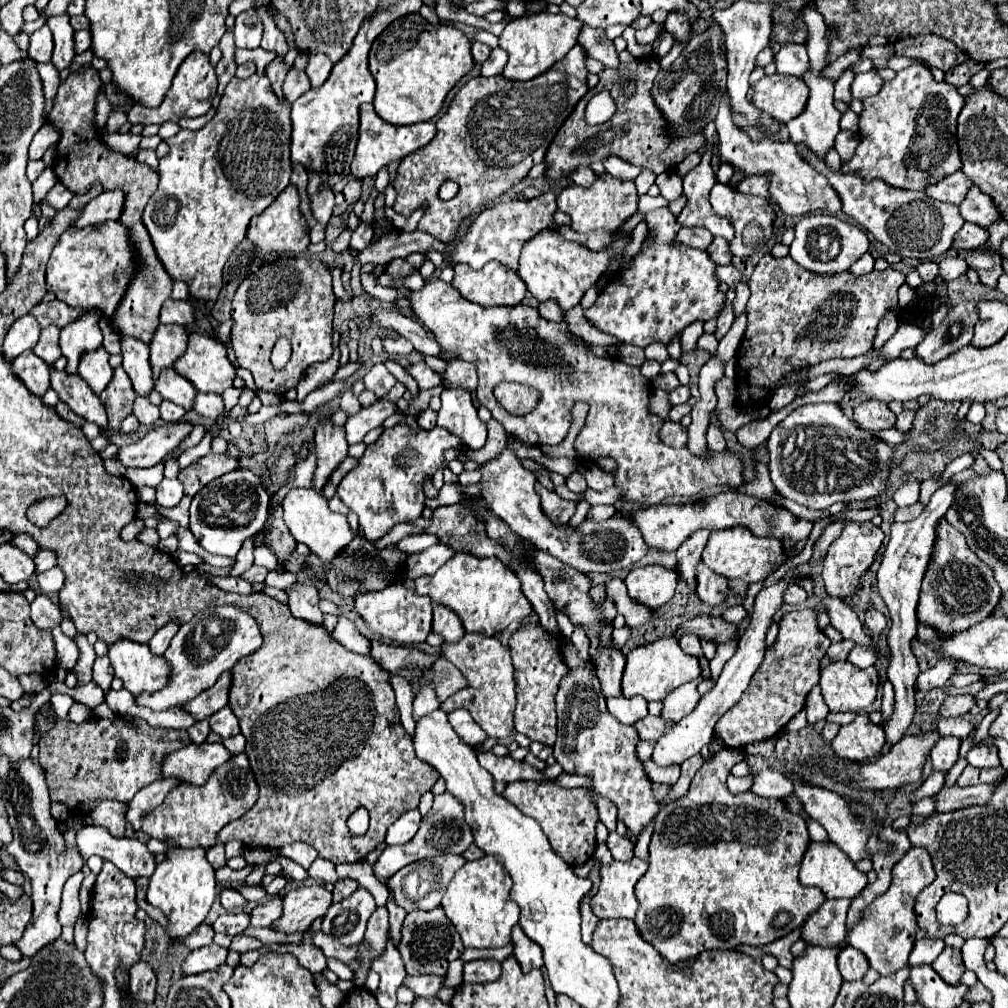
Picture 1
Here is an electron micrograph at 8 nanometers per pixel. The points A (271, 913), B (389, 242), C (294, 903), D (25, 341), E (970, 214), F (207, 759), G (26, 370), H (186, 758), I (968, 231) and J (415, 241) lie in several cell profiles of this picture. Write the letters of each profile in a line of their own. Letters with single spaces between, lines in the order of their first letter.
A
B J
C
D
E
F H
G
I

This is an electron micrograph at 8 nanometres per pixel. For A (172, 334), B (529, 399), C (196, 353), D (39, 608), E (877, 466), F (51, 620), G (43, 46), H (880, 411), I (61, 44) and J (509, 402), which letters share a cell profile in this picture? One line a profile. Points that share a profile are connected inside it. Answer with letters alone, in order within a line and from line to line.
A
B J
C
D F
E
G
H
I

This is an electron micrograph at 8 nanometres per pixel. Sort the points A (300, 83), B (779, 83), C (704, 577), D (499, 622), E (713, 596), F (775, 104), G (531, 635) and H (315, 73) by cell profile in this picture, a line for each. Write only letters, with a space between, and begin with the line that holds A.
A
B F
C E
D
G
H

